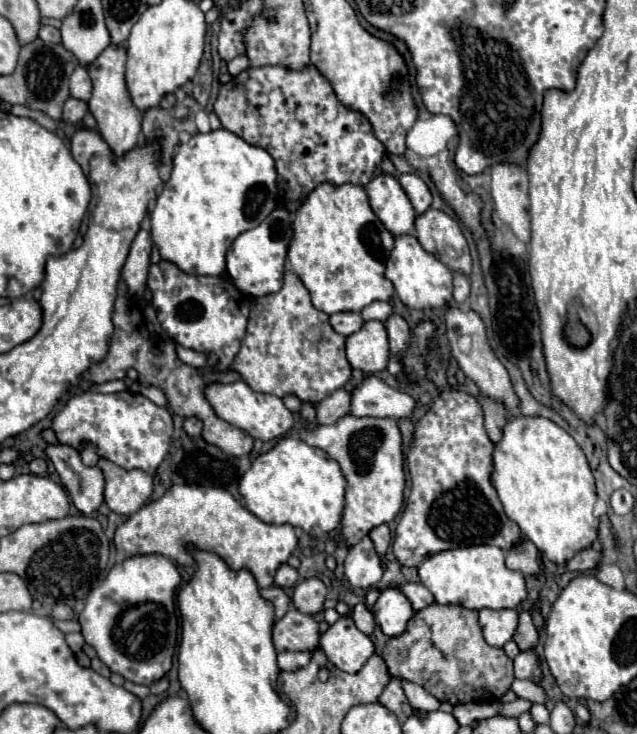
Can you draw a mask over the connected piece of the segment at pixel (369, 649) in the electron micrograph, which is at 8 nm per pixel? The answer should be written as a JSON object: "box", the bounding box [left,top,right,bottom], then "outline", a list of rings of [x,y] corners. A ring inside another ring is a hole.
{"box":[321,617,375,673],"outline":[[[341,617],[321,635],[321,649],[335,667],[347,673],[357,673],[375,653],[371,639],[355,627],[351,617]]]}

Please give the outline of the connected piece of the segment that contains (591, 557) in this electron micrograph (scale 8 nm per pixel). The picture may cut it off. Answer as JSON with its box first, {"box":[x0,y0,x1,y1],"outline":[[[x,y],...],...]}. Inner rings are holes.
{"box":[567,549,601,571],"outline":[[[585,549],[581,553],[577,553],[569,563],[567,563],[567,569],[569,571],[591,571],[591,569],[597,569],[599,567],[599,561],[601,561],[601,553],[595,551],[595,549]]]}

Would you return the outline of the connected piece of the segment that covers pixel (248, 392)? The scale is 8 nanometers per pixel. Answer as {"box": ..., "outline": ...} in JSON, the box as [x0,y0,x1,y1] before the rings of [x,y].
{"box":[205,381,295,441],"outline":[[[237,381],[231,385],[221,385],[221,383],[213,383],[211,387],[207,387],[205,391],[211,407],[215,409],[215,413],[225,419],[227,423],[243,429],[245,433],[249,433],[253,439],[261,439],[261,441],[271,441],[277,439],[281,435],[285,435],[293,423],[295,417],[293,413],[283,405],[283,401],[275,395],[267,395],[267,393],[257,393],[253,389],[249,389],[249,385],[245,381]]]}

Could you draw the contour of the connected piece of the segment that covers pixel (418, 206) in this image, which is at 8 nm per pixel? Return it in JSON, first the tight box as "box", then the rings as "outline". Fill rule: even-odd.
{"box":[399,173,431,215],"outline":[[[407,173],[407,175],[399,177],[399,183],[401,183],[403,191],[407,193],[417,215],[423,215],[431,207],[431,193],[429,193],[425,181],[413,173]]]}

